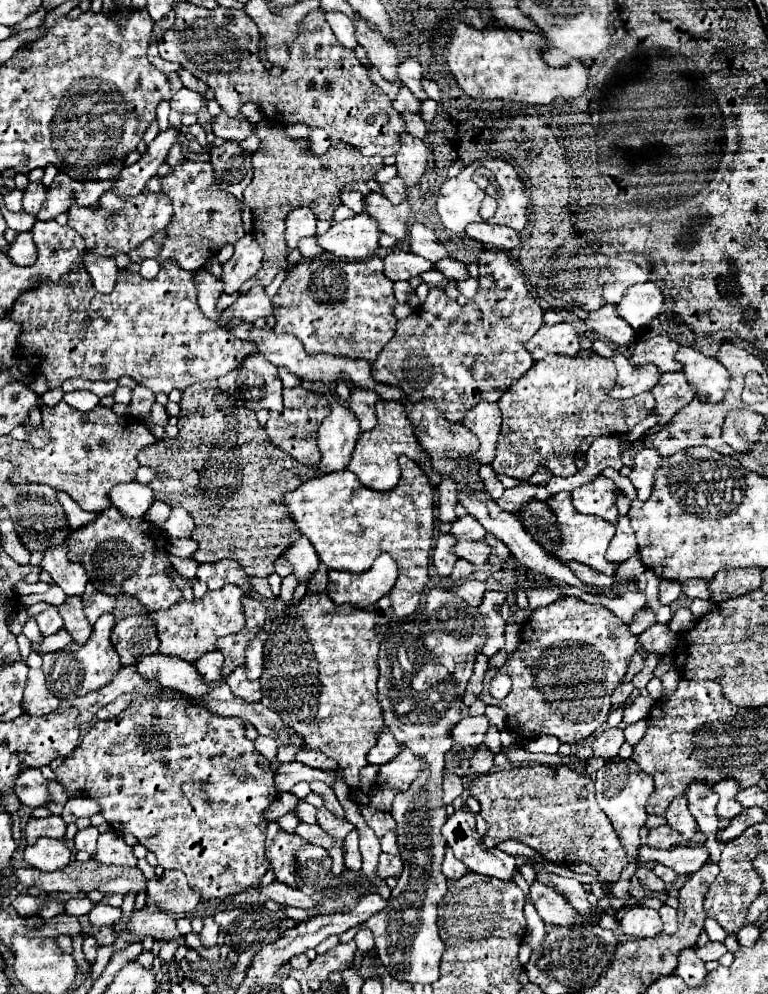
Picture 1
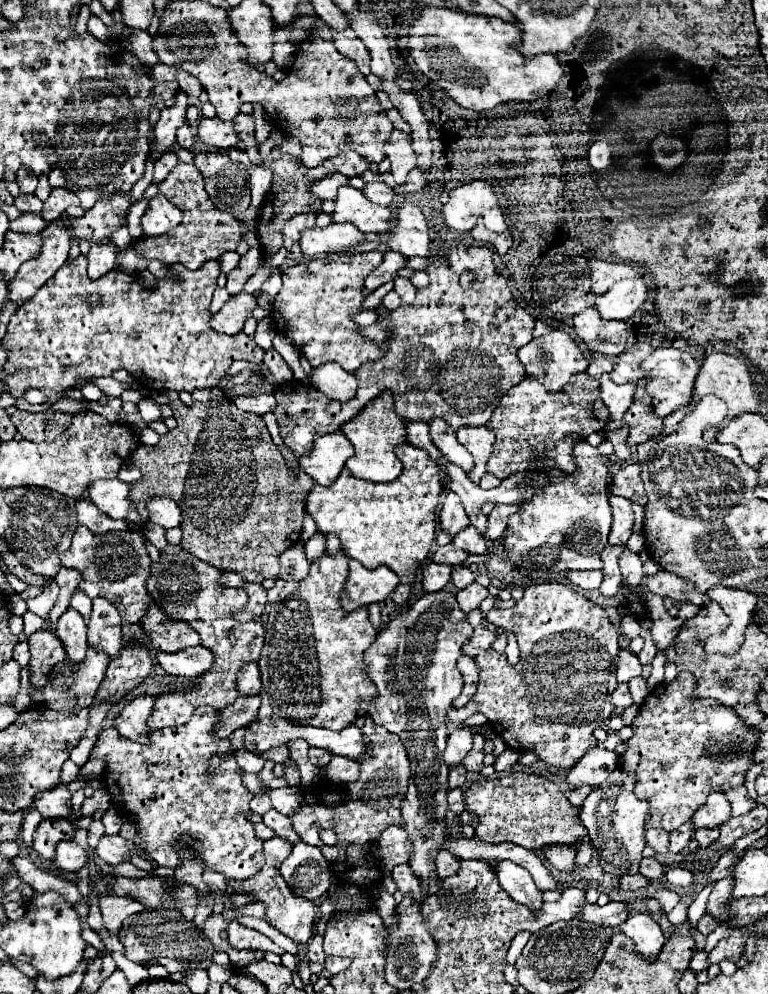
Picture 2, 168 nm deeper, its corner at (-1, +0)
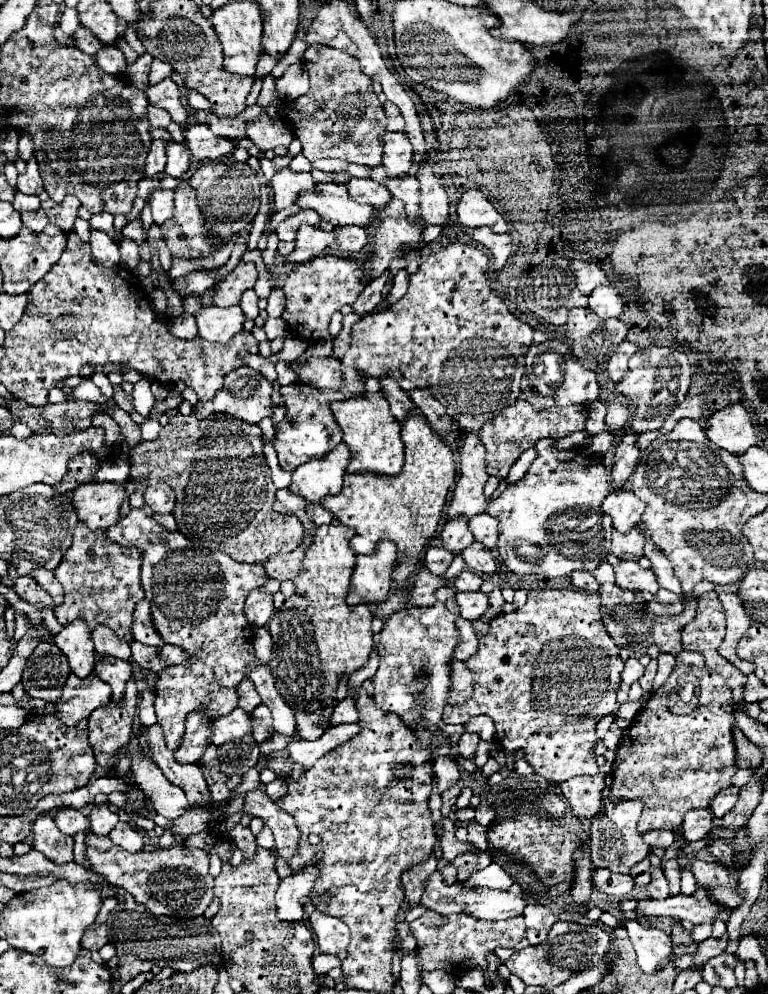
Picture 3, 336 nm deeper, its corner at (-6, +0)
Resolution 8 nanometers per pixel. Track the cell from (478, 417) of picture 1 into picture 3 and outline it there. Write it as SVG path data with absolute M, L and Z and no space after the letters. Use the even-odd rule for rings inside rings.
M471 434L467 436L463 448L461 448L461 476L457 480L453 500L447 510L447 518L473 518L475 514L485 512L487 498L483 494L483 486L489 478L485 470L485 452L481 440Z

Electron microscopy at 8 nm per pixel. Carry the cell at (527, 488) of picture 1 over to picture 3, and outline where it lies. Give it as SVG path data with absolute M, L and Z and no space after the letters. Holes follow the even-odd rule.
M485 512L479 516L473 516L469 520L469 530L473 532L475 542L483 544L483 548L491 550L495 548L495 540L497 540L497 524L493 516L487 516Z

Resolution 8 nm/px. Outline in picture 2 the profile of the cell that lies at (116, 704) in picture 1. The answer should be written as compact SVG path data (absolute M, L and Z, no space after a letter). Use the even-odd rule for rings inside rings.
M138 696L134 700L126 700L120 708L120 712L114 716L114 728L130 738L138 740L140 744L146 742L146 720L152 712L154 698L152 696Z

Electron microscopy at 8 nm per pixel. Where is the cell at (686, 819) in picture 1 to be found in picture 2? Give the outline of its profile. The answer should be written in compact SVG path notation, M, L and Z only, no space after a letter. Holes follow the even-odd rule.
M688 820L686 824L682 824L678 830L670 832L670 852L682 852L686 848L686 844L692 838L692 820Z

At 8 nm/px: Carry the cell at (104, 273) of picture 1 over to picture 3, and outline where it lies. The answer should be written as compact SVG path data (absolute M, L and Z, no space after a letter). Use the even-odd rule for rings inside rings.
M93 230L89 244L91 244L91 256L97 264L105 268L113 268L119 264L119 248L105 232Z

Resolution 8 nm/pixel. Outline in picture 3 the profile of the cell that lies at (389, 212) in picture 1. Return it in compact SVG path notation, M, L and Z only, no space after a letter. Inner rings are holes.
M317 182L313 190L303 190L297 200L297 206L315 210L325 222L331 222L333 226L363 226L367 228L371 224L371 206L355 204L347 196L347 190L343 184L335 182Z

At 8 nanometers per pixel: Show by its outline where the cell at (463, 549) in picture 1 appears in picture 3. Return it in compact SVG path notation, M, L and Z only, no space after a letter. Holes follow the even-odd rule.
M433 546L427 548L423 560L425 568L435 576L443 576L445 570L451 566L451 562L453 562L453 552L447 552L445 548L433 548Z

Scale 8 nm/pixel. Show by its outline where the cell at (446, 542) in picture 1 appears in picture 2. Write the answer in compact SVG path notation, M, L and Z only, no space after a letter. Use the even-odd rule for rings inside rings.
M430 562L424 566L424 590L426 592L438 592L442 590L452 576L452 566Z

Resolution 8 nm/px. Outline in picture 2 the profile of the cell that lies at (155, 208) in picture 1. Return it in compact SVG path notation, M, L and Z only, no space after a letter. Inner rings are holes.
M162 194L150 198L148 210L142 216L142 232L144 236L160 236L176 228L182 220L182 212L168 202Z

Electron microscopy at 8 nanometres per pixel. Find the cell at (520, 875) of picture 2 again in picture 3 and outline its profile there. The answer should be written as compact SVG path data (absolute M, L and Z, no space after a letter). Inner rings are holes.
M527 894L527 908L525 908L525 922L527 922L527 940L531 946L539 946L547 940L551 926L557 922L557 918L553 916L553 912L539 904L537 896Z

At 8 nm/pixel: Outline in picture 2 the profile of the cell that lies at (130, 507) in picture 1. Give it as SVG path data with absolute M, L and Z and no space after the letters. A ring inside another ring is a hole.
M112 478L112 480L96 480L90 486L90 500L108 516L116 520L126 520L132 504L130 504L130 484Z

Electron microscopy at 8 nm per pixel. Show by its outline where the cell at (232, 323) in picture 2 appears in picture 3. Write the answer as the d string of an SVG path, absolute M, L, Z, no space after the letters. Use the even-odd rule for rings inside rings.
M207 306L195 314L199 336L209 342L229 342L239 330L243 330L243 312L239 306L215 308Z

